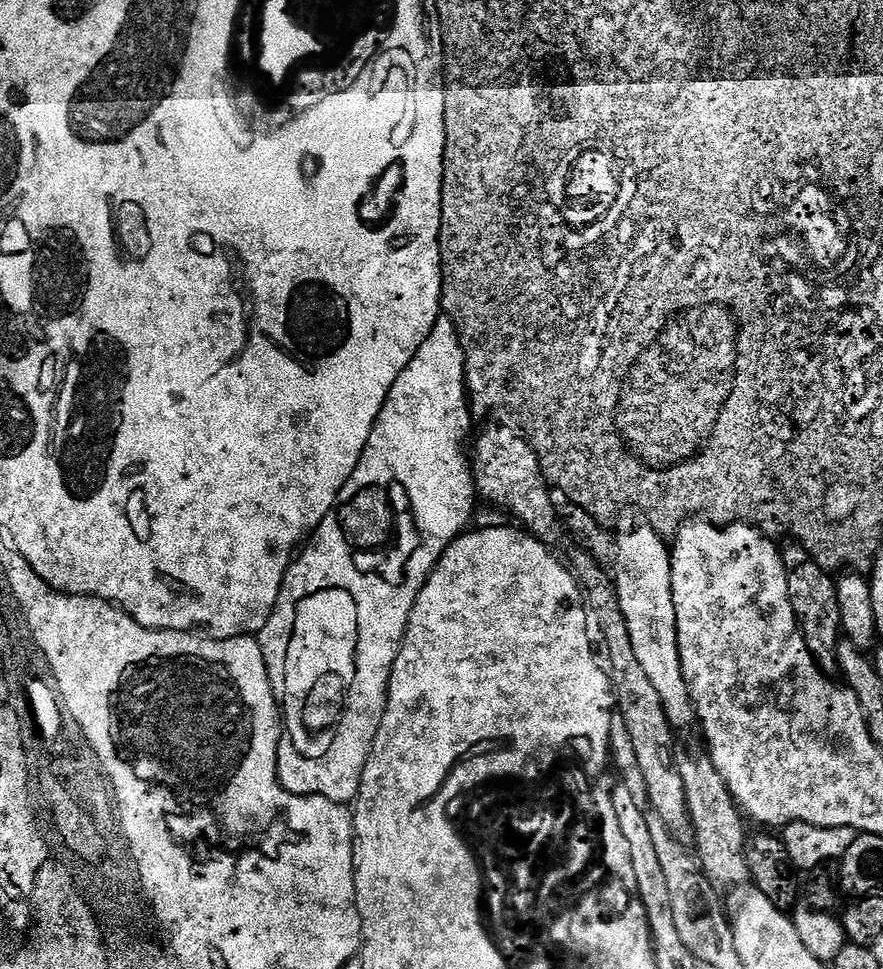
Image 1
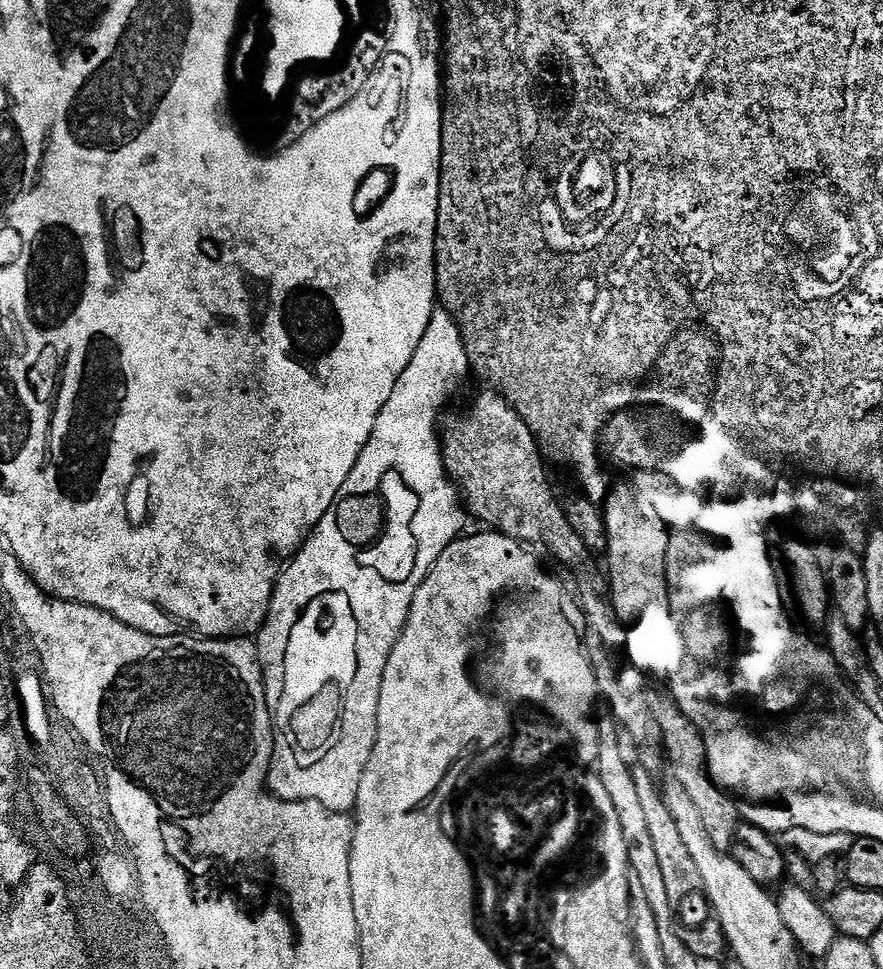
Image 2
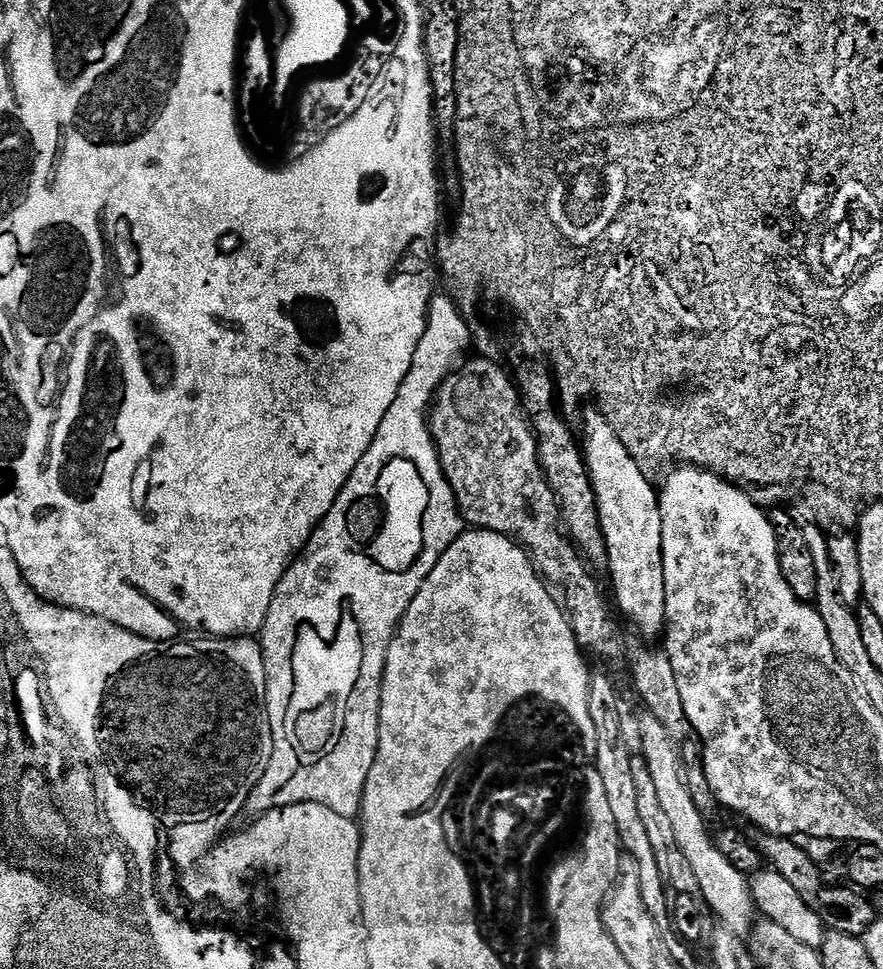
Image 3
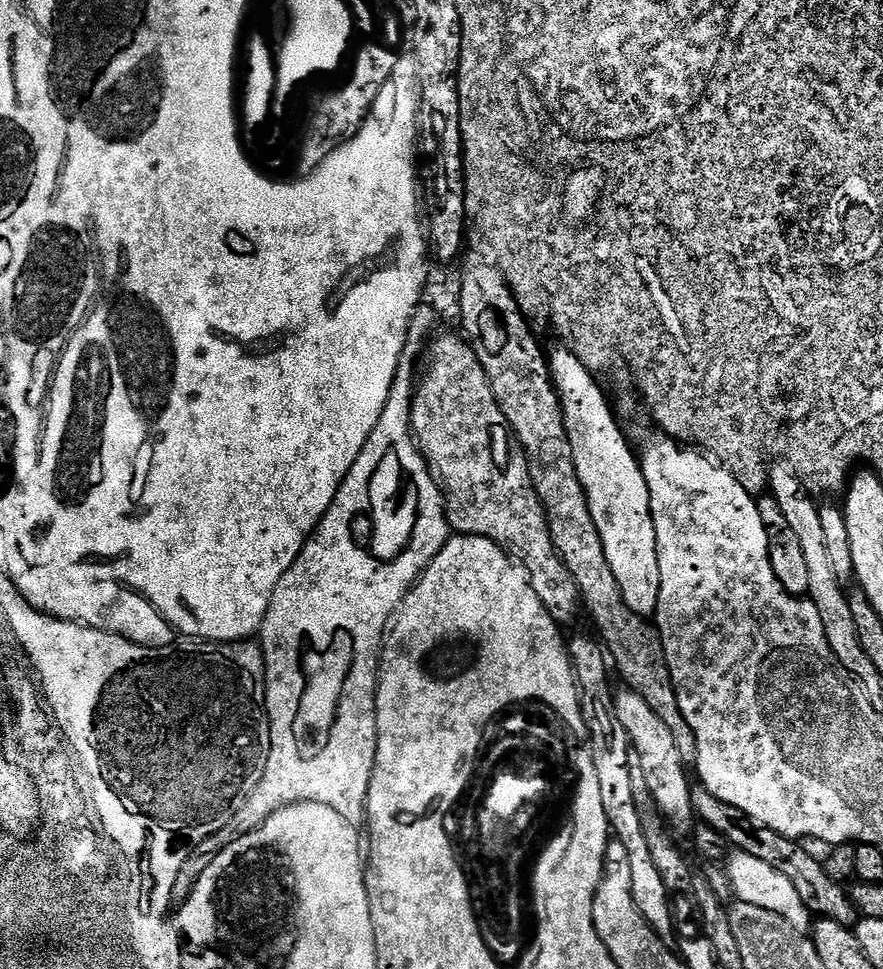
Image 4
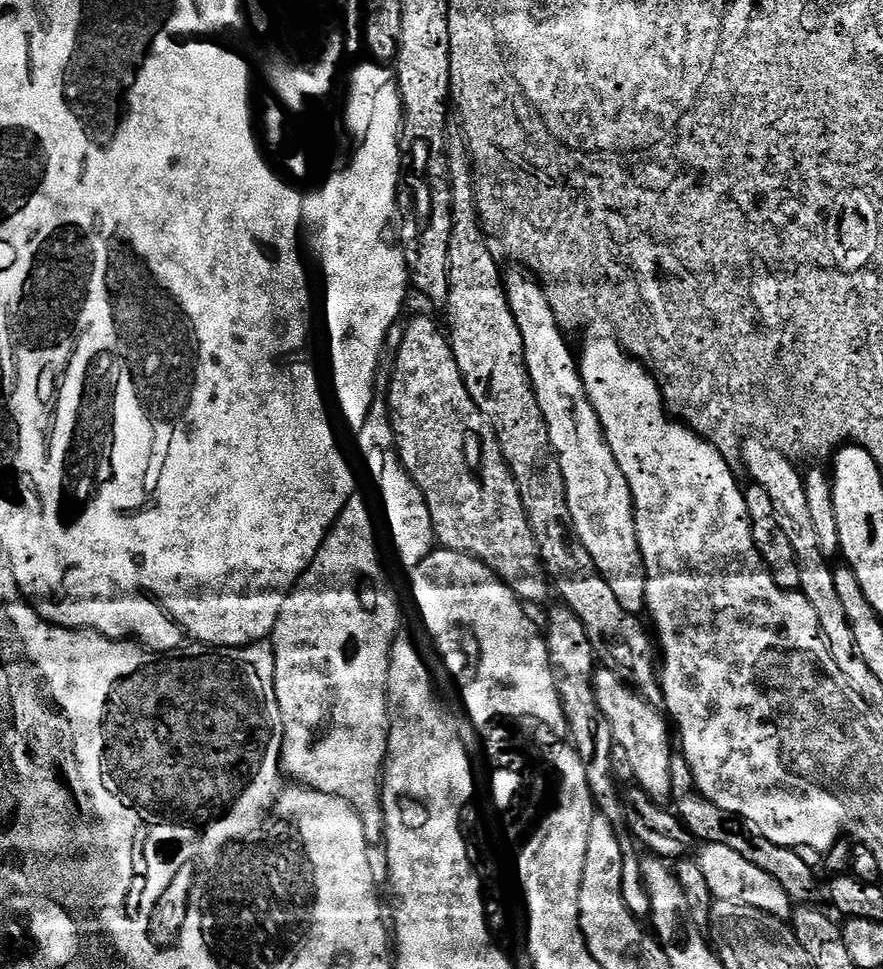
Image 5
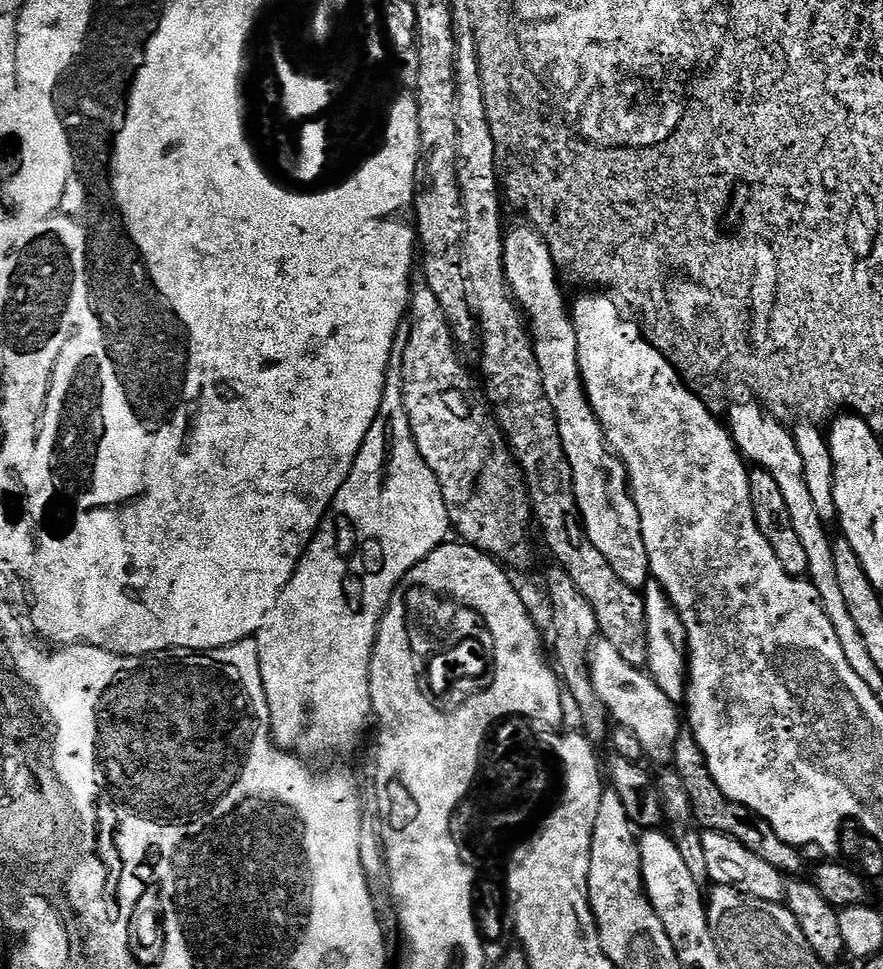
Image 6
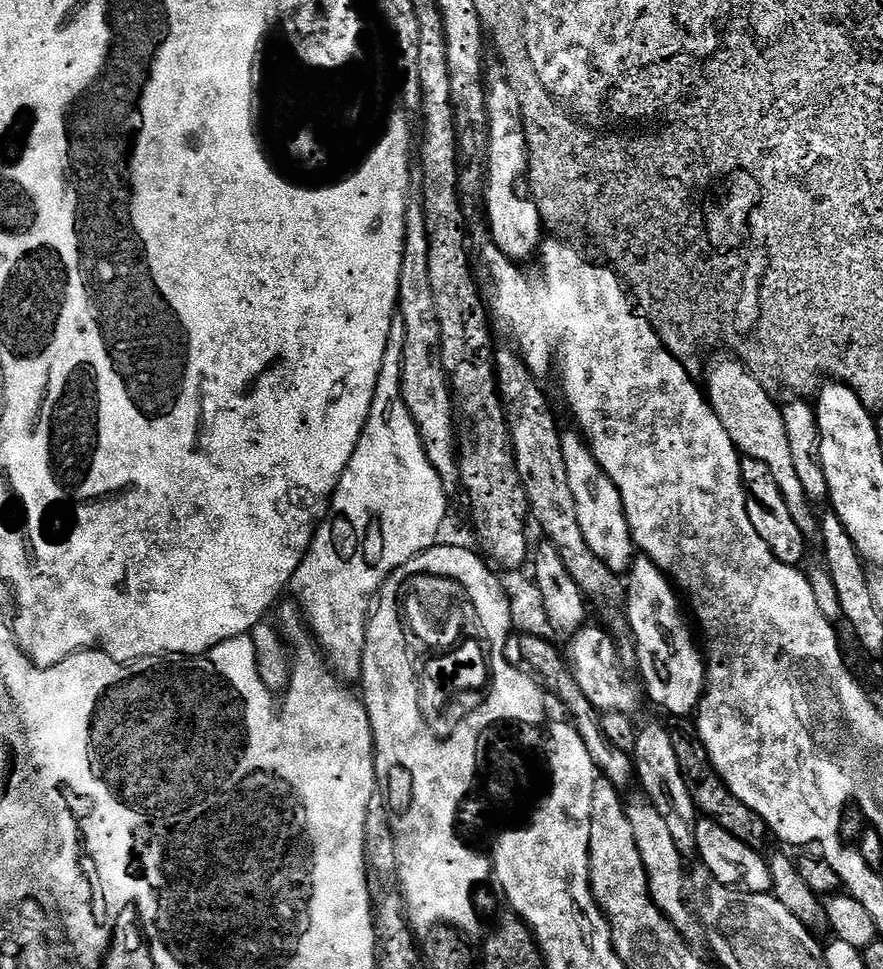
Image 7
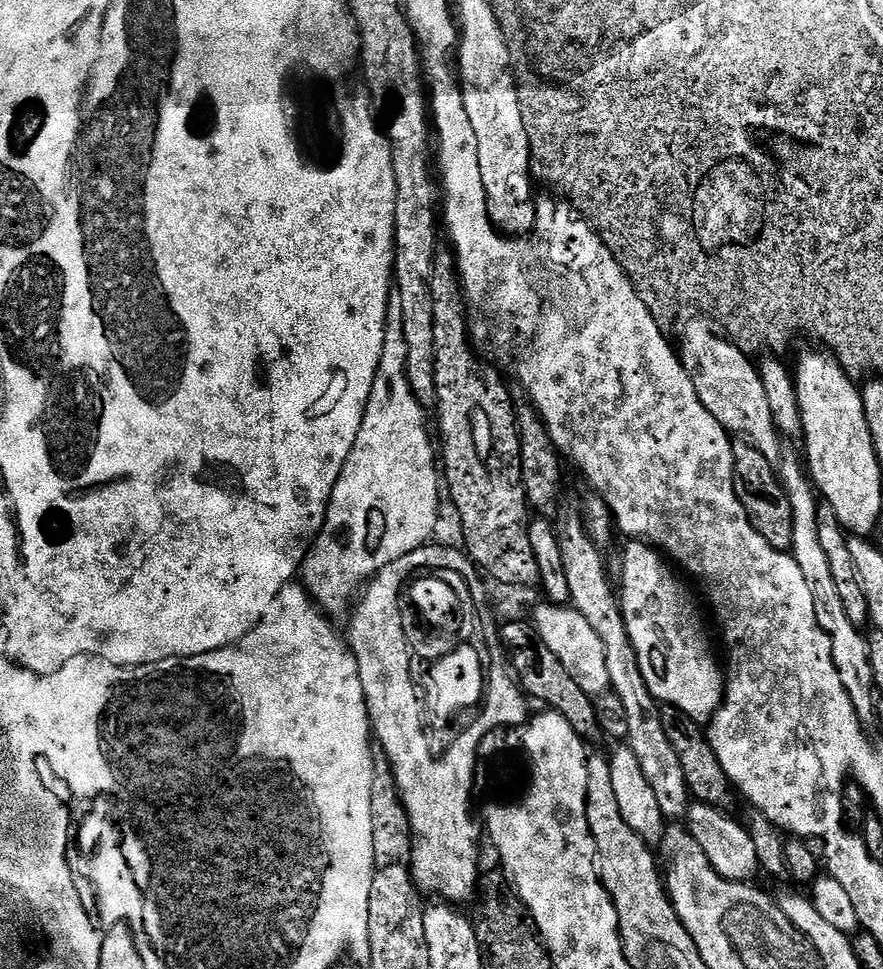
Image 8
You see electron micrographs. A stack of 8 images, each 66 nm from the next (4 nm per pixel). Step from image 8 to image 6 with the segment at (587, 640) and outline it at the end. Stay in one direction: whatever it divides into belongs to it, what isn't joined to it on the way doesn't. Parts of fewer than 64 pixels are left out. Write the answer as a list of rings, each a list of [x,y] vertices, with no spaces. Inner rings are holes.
[[[596,640],[590,649],[588,662],[593,690],[611,719],[614,718],[614,722],[623,728],[631,728],[648,760],[671,763],[675,740],[682,729],[675,701],[666,698],[649,673],[626,662],[609,640]]]

